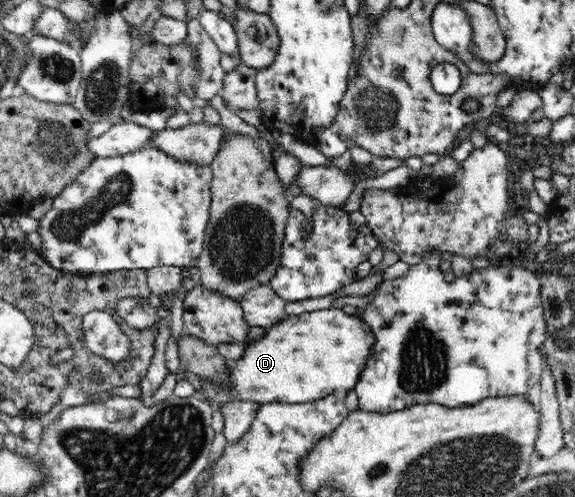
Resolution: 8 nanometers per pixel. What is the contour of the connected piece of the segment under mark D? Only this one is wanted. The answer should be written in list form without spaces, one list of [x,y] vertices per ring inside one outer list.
[[[335,307],[287,316],[265,330],[260,340],[244,347],[238,360],[227,360],[225,385],[197,377],[202,381],[202,401],[211,407],[216,433],[224,428],[222,406],[231,401],[299,404],[315,402],[335,392],[346,394],[356,386],[374,344],[374,335],[363,319]]]

